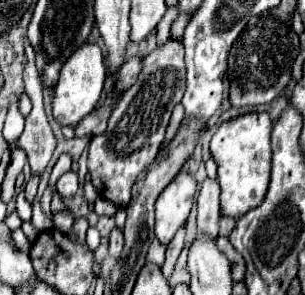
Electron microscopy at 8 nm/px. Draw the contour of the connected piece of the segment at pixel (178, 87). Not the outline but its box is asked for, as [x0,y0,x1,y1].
[88,40,186,206]

